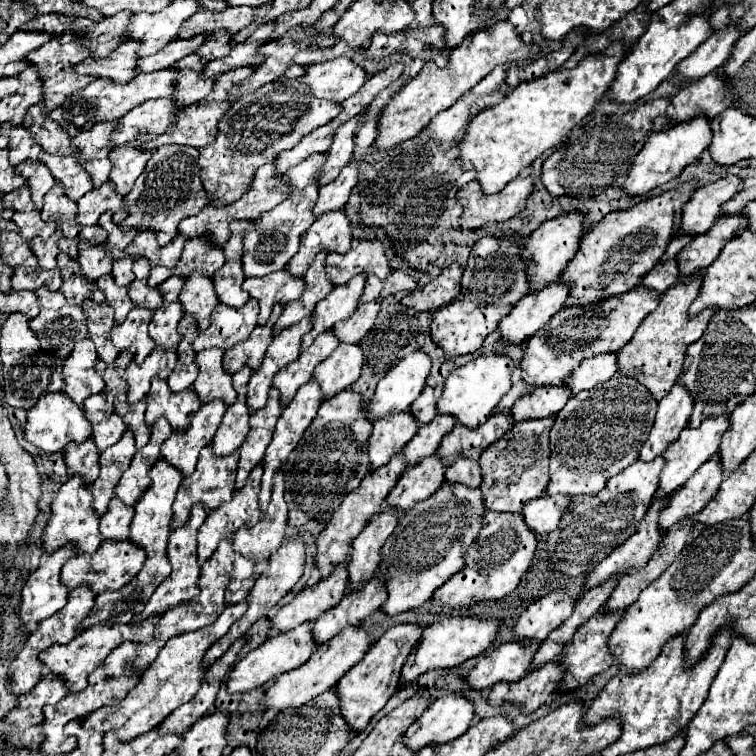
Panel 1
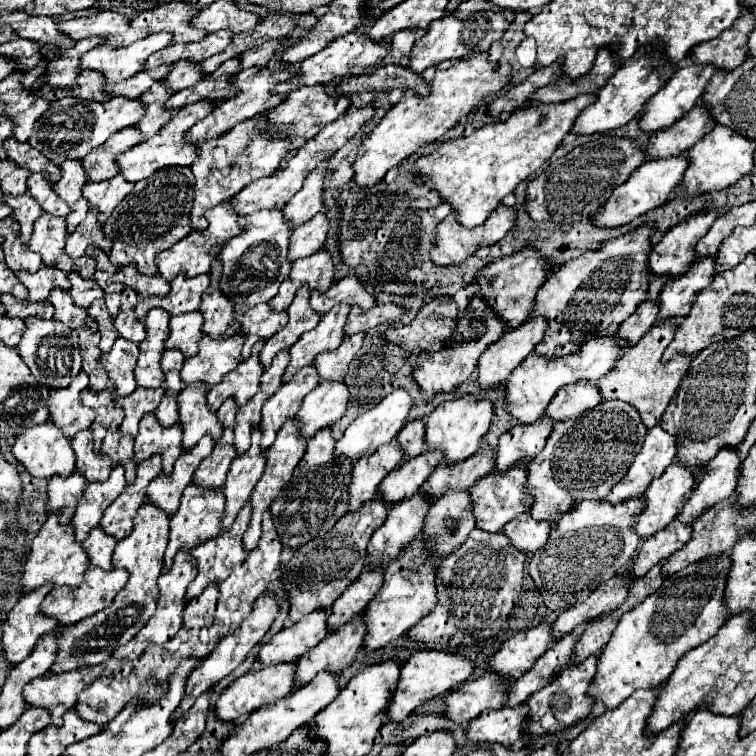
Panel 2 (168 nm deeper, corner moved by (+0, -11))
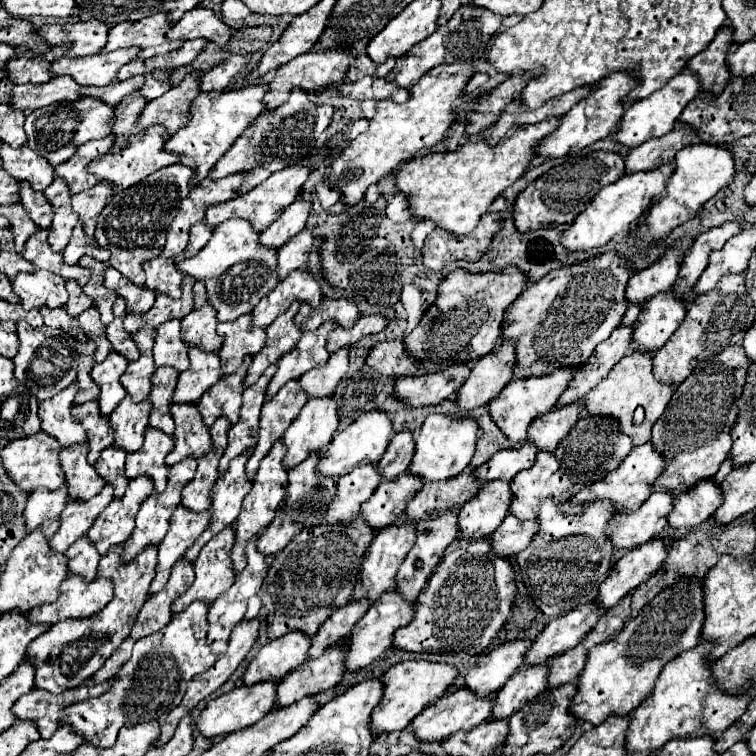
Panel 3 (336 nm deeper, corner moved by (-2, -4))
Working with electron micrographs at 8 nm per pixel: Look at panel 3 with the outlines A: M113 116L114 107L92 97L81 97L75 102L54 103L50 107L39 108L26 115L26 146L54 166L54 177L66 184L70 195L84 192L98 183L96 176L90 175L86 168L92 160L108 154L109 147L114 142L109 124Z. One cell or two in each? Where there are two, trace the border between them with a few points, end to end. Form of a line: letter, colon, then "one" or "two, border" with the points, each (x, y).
A: two, border (110, 135), (85, 141), (67, 159), (54, 167)

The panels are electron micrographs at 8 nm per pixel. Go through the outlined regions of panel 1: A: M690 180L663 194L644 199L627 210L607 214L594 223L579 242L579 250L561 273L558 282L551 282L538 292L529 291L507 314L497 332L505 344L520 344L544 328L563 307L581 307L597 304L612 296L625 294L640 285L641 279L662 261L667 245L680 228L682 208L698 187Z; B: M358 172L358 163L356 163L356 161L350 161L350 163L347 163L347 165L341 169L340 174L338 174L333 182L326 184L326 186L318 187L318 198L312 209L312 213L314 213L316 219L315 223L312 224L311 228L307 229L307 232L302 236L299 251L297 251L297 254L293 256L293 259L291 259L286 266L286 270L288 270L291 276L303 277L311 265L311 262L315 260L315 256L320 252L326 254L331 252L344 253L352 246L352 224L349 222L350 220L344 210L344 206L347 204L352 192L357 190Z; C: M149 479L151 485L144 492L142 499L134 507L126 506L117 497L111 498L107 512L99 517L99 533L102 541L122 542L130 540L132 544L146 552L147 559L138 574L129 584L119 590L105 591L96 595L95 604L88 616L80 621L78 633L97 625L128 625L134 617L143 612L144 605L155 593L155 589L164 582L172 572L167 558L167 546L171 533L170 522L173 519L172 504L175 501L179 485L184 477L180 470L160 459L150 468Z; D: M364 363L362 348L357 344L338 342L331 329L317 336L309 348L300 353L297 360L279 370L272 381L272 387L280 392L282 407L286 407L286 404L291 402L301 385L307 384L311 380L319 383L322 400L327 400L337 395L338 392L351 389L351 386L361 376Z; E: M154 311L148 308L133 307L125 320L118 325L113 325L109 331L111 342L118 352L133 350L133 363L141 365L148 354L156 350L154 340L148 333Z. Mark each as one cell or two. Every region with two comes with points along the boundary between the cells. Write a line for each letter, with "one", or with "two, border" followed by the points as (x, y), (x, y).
A: two, border (558, 282), (561, 281), (568, 287), (564, 306)
B: two, border (343, 209), (327, 211), (315, 218)
C: two, border (134, 507), (130, 523), (128, 538)
D: two, border (340, 343), (313, 370), (312, 379)
E: one

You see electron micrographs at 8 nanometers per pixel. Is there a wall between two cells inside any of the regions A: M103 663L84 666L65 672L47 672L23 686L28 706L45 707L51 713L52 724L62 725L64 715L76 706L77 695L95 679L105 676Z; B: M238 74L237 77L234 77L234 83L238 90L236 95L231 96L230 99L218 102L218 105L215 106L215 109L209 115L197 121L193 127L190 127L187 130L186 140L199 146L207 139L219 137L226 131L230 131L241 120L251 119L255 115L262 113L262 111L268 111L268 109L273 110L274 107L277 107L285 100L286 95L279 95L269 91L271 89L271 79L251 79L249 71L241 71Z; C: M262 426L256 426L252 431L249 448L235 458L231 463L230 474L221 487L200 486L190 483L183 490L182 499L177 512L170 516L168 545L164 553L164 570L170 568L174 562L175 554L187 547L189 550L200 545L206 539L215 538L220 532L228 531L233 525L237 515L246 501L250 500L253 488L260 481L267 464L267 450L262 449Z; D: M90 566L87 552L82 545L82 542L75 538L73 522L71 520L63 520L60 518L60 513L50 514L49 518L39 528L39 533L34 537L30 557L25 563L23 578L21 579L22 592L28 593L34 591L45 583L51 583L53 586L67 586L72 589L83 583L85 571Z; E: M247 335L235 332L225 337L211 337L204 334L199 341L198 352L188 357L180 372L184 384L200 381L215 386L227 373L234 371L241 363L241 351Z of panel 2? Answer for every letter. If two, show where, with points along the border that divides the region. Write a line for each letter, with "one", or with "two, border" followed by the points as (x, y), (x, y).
A: one
B: one
C: two, border (223, 488), (225, 504), (220, 522), (220, 531)
D: one
E: one

